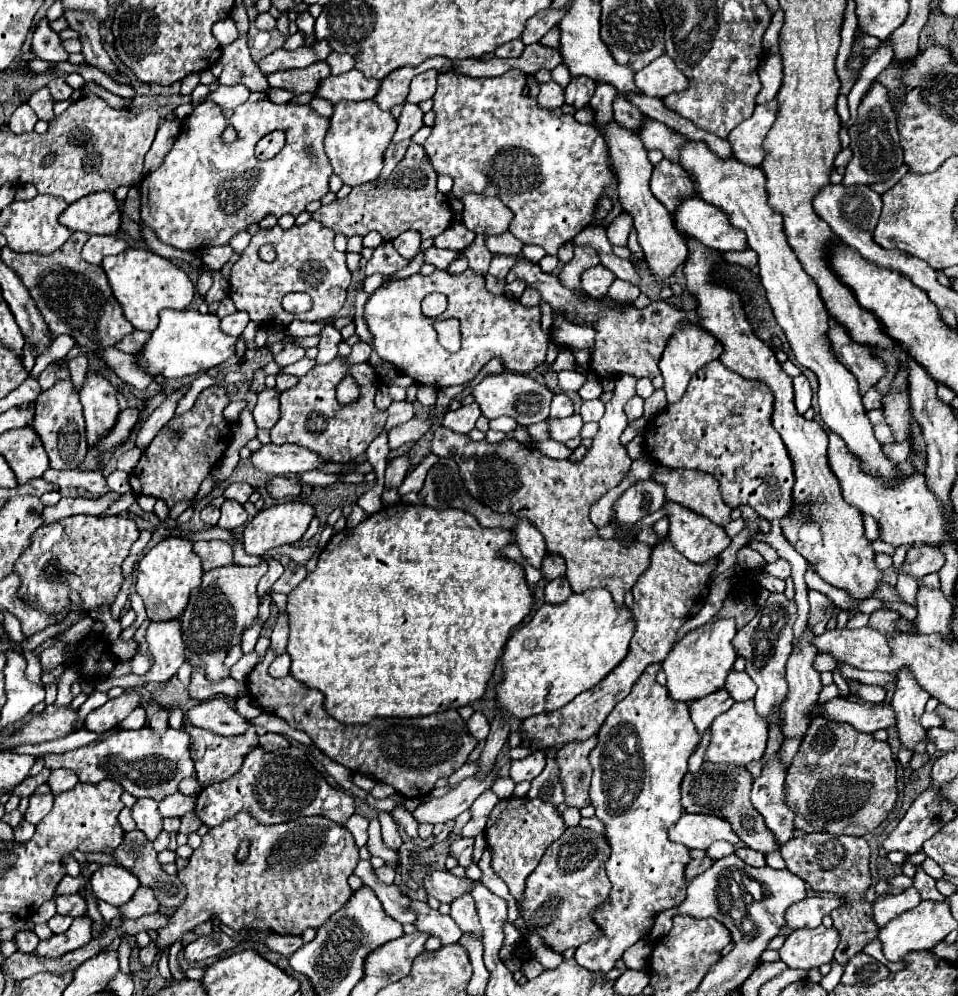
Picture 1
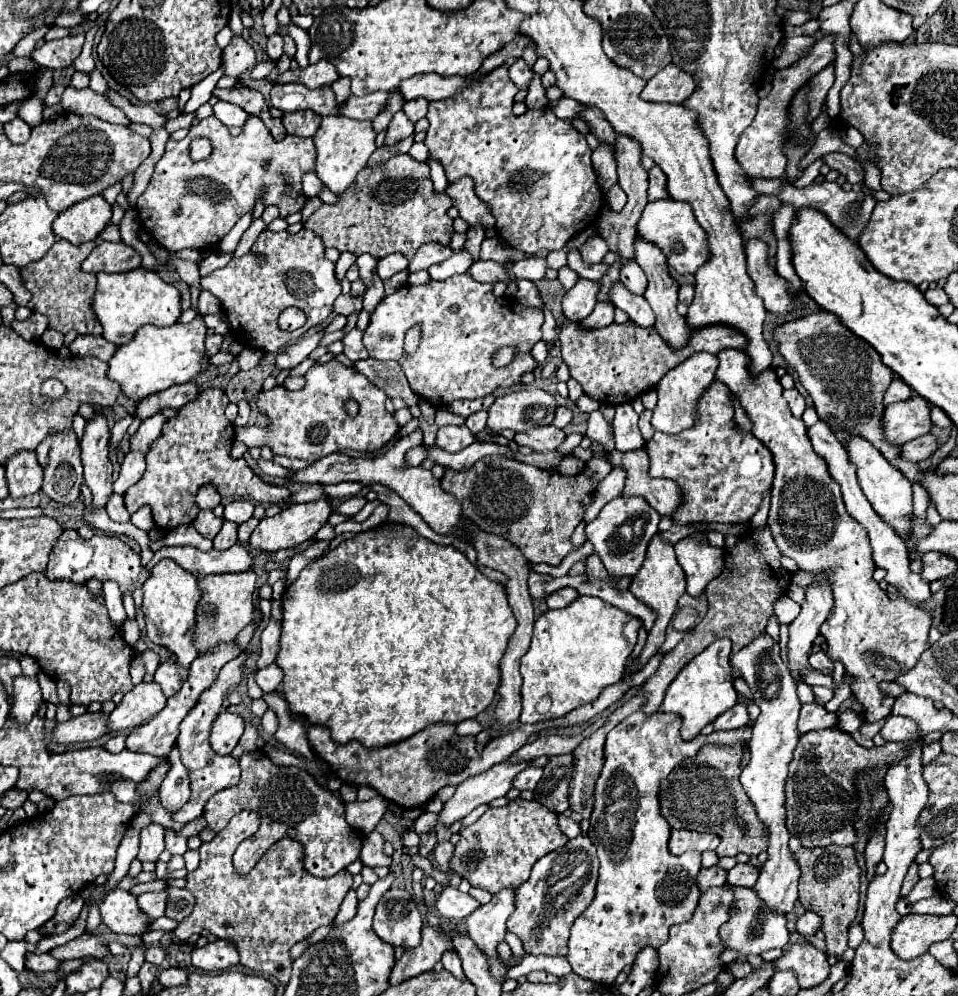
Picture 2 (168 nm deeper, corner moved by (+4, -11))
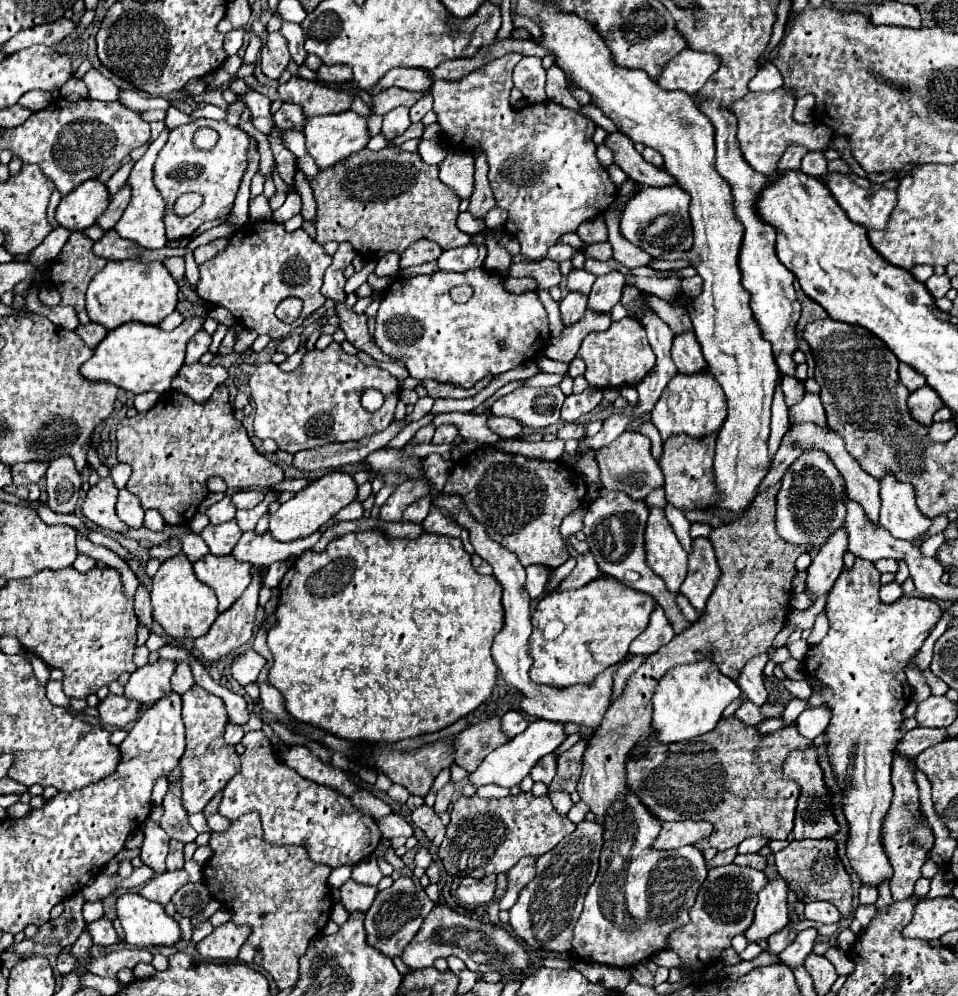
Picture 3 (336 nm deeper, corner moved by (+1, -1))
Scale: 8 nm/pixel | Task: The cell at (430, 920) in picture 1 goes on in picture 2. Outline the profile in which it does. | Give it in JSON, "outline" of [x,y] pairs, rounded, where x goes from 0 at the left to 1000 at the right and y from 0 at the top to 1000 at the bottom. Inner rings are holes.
{"outline":[[[475,954],[465,956],[465,958],[462,958],[462,962],[460,962],[460,966],[462,966],[462,972],[465,972],[465,974],[469,974],[475,982],[485,982],[483,972],[481,972],[481,964],[479,964],[479,960],[475,958]]]}

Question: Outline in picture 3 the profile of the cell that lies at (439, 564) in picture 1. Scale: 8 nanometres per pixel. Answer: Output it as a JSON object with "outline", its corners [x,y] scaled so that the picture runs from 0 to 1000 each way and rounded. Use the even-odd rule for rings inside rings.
{"outline":[[[370,534],[347,542],[340,552],[315,554],[309,564],[303,568],[292,588],[292,606],[288,610],[288,624],[280,633],[280,651],[286,659],[286,667],[280,675],[280,687],[292,693],[299,705],[299,715],[317,727],[326,727],[334,733],[340,733],[353,741],[365,745],[405,745],[411,747],[422,741],[432,741],[447,735],[457,735],[476,723],[489,719],[503,705],[507,705],[518,687],[520,671],[514,663],[511,649],[516,637],[524,631],[526,612],[524,612],[524,590],[516,582],[516,578],[499,576],[491,566],[491,556],[486,556],[482,544],[478,540],[468,540],[459,536],[441,536],[434,542],[405,542],[399,534]]]}

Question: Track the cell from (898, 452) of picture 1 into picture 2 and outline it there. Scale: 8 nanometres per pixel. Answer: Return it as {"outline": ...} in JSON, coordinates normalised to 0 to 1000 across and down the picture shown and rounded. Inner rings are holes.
{"outline":[[[966,436],[961,440],[955,440],[947,446],[943,446],[941,452],[938,452],[938,458],[947,464],[961,464],[961,462],[968,462],[976,452],[978,452],[976,438]]]}

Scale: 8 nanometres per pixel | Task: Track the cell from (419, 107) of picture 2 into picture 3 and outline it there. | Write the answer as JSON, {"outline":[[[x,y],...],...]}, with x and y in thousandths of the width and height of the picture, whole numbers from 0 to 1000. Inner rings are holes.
{"outline":[[[445,94],[441,100],[436,100],[436,102],[428,108],[428,120],[430,120],[430,122],[438,122],[447,110],[451,110],[451,96],[449,96],[449,94]]]}

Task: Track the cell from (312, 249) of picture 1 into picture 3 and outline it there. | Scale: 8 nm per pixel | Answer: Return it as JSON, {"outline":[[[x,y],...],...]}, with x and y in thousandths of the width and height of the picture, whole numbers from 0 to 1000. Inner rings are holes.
{"outline":[[[259,223],[242,235],[240,247],[236,247],[232,255],[209,265],[205,293],[211,301],[238,309],[255,329],[280,335],[284,341],[294,341],[340,303],[334,289],[344,263],[347,259],[338,253],[338,249],[315,229],[299,233],[290,223]],[[301,297],[309,297],[317,303],[313,319],[305,325],[292,323],[286,315],[288,307]]]}

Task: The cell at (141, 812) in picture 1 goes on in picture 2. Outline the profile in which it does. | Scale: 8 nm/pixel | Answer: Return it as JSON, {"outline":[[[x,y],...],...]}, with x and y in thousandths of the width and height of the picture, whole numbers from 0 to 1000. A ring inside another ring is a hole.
{"outline":[[[160,825],[153,827],[147,833],[147,849],[145,849],[143,863],[147,863],[147,865],[164,865],[166,857],[172,853],[170,839],[172,839],[172,831],[170,829],[160,827]]]}

